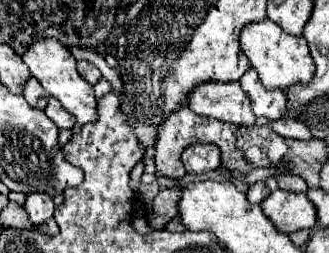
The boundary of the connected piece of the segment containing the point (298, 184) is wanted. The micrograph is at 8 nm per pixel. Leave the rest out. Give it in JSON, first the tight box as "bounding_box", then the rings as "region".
{"bounding_box":[278,174,308,192],"region":[[[280,174],[278,186],[286,192],[306,192],[308,190],[306,182],[300,176],[294,176],[294,174]]]}

